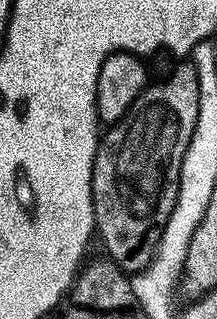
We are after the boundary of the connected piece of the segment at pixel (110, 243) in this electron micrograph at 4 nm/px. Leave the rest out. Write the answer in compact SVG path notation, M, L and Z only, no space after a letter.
M181 61L178 63L181 64L162 83L153 81L146 86L144 93L133 102L131 109L125 114L125 118L120 119L118 123L112 124L106 130L109 132L106 135L104 132L100 136L97 145L97 156L93 162L93 226L95 235L98 240L101 238L101 243L105 246L106 252L104 251L104 254L126 273L141 271L155 257L161 234L171 217L171 209L175 205L177 194L179 193L179 173L181 172L183 153L187 153L187 145L191 141L191 133L194 132L197 118L199 117L199 73L195 73L192 62Z

